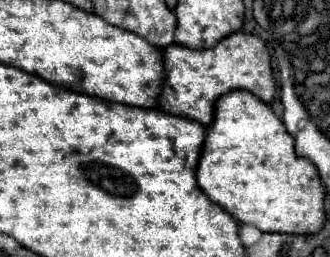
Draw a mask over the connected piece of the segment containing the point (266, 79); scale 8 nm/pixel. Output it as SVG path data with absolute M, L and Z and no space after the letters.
M238 31L216 47L204 51L180 47L174 43L164 49L164 67L168 87L164 87L160 95L160 109L178 117L194 119L202 125L212 123L214 105L222 93L246 89L266 103L272 103L276 97L276 79L272 75L270 51L266 43L252 33Z

